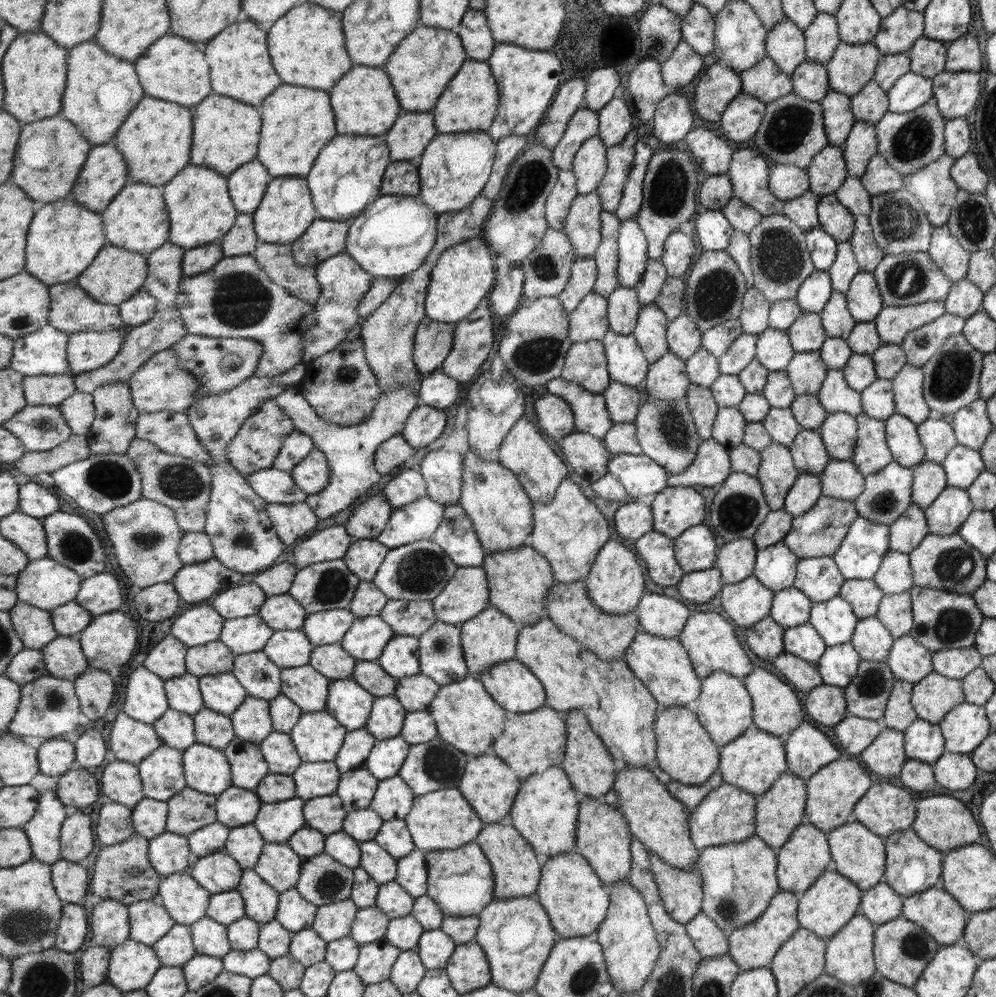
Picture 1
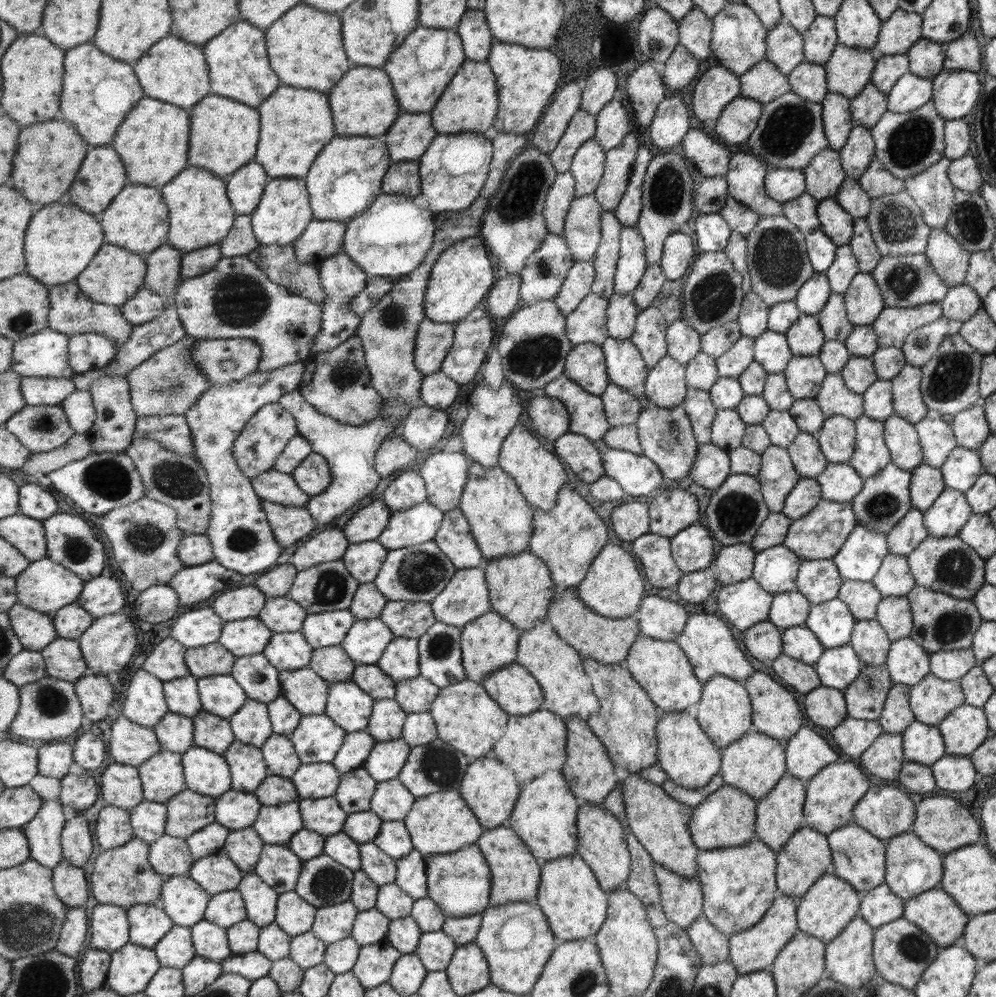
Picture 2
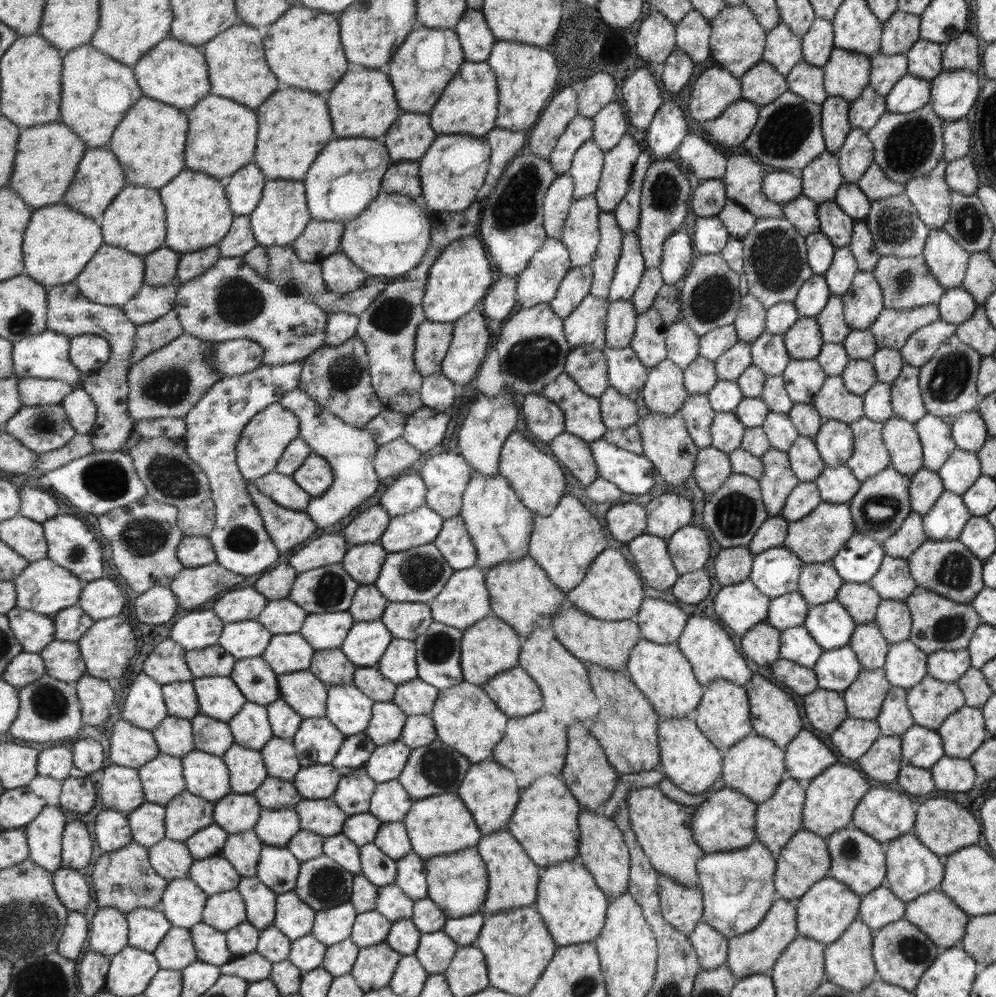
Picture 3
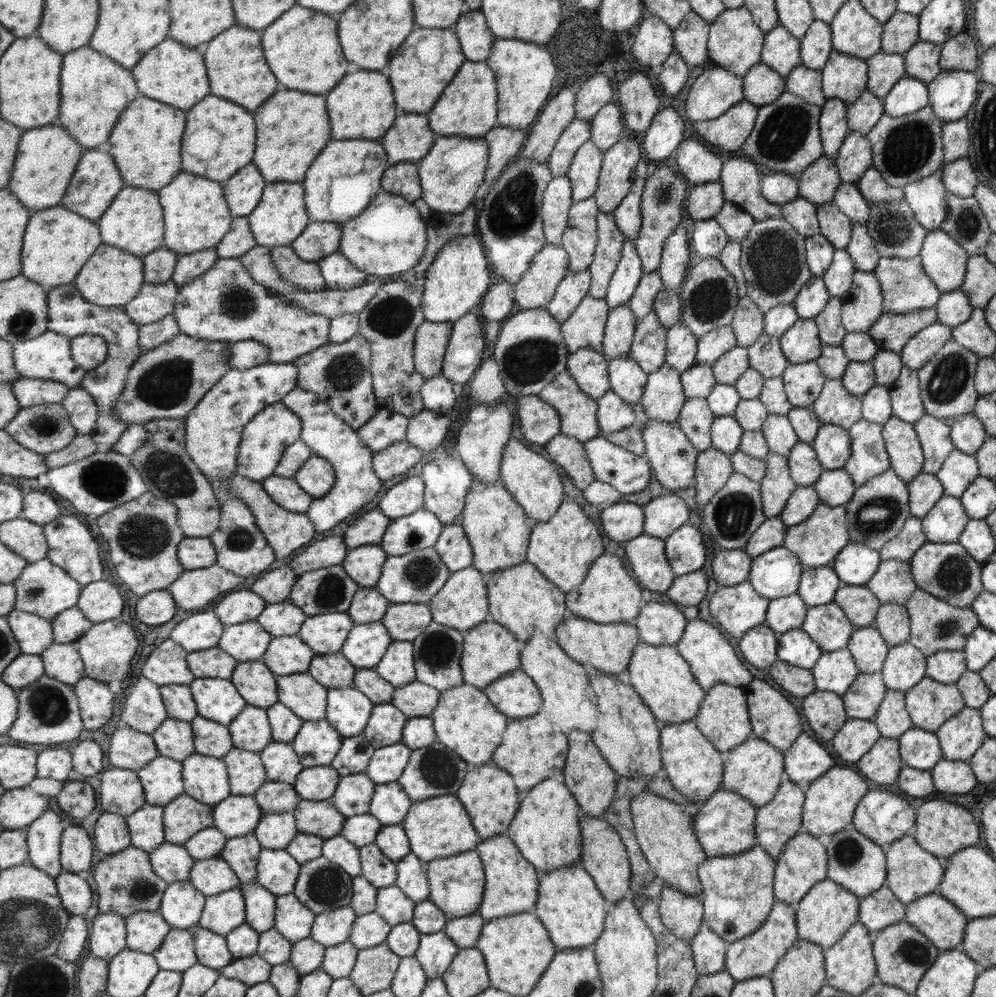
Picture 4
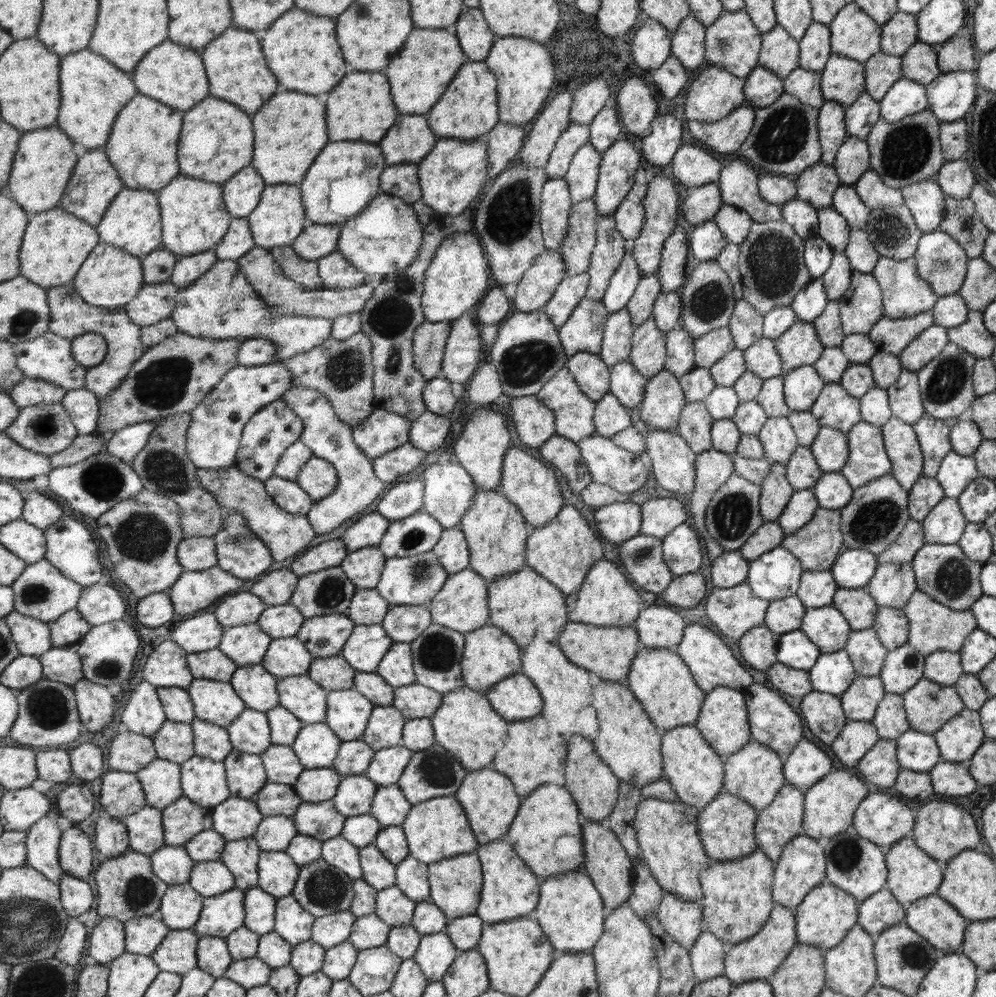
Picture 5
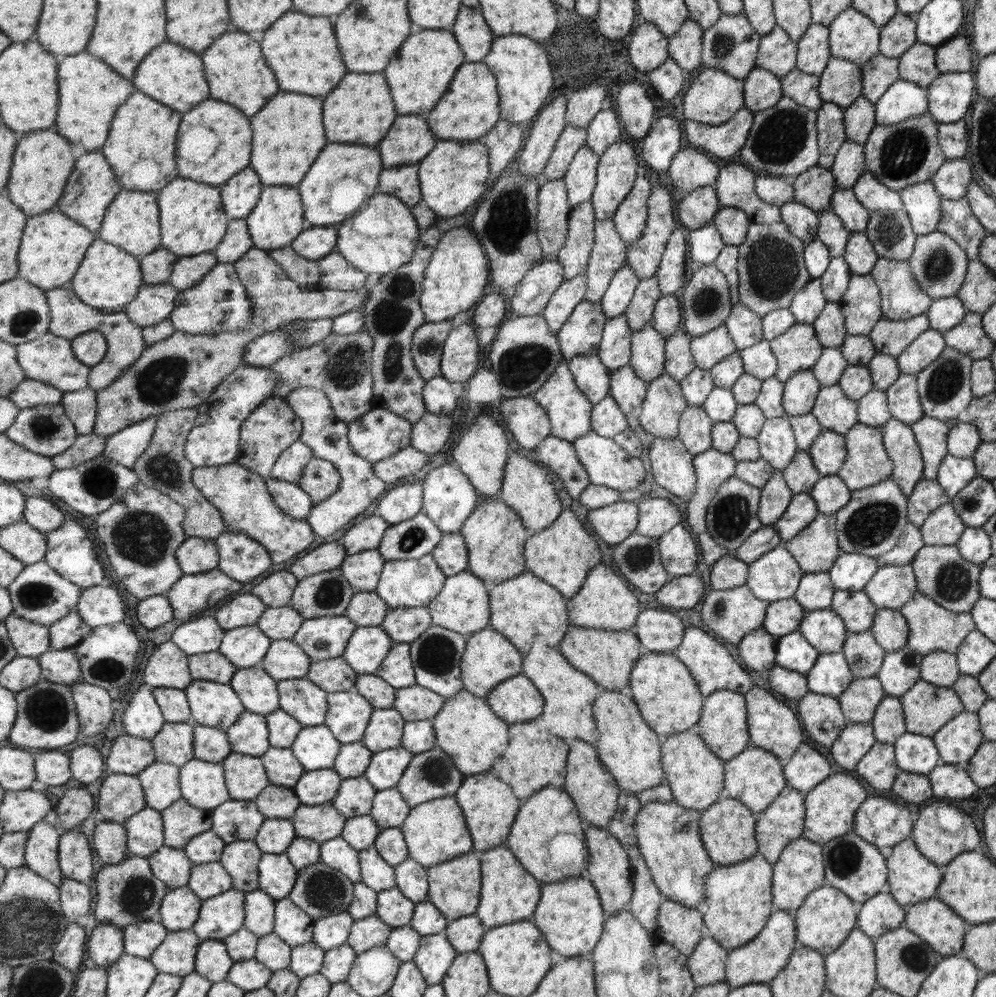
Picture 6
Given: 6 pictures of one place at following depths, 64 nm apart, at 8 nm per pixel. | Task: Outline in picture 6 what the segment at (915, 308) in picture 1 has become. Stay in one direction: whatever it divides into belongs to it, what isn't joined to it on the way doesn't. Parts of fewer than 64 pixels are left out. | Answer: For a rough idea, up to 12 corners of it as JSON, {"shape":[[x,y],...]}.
{"shape":[[926,313],[879,319],[866,334],[877,354],[896,357],[929,329]]}

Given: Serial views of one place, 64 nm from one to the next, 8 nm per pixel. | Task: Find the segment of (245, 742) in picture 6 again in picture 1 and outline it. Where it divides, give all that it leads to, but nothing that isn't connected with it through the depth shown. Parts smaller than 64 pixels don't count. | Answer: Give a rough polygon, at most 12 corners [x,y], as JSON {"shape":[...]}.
{"shape":[[250,694],[230,716],[236,736],[260,745],[274,731],[270,701]]}

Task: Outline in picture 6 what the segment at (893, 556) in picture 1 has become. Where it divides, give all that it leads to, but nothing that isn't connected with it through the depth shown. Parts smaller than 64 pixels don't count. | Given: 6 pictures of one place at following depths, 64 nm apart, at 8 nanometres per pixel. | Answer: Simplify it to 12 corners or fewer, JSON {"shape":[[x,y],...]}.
{"shape":[[878,566],[862,591],[898,610],[916,591],[912,566]]}

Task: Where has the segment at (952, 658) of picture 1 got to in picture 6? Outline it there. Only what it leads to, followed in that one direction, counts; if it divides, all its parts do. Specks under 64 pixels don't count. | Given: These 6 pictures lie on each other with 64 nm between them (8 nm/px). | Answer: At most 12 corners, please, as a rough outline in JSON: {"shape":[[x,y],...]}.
{"shape":[[954,654],[921,659],[919,679],[950,687],[959,675]]}

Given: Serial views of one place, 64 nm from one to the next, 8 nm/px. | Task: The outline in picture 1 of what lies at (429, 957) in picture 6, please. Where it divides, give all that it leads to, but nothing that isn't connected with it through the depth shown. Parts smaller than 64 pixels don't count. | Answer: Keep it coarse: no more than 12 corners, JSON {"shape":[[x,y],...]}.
{"shape":[[442,929],[428,930],[417,951],[428,970],[446,969],[456,946]]}

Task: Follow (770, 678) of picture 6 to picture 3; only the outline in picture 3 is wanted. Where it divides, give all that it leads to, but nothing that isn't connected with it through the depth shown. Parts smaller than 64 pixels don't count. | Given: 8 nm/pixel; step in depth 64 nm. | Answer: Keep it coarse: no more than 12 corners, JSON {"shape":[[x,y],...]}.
{"shape":[[785,658],[769,666],[773,678],[798,696],[818,688],[811,668]]}

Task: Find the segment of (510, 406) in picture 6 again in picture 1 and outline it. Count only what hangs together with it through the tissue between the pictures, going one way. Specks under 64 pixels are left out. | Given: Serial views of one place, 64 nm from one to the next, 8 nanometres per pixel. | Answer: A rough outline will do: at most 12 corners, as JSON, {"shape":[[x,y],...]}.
{"shape":[[547,392],[535,400],[541,431],[557,442],[576,432],[564,398]]}

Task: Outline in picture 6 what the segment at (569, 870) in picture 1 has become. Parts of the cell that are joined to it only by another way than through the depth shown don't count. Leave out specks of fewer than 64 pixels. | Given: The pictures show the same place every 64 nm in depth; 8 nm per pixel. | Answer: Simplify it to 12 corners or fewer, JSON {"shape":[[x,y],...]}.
{"shape":[[592,880],[542,885],[533,921],[555,952],[591,955],[607,915]]}

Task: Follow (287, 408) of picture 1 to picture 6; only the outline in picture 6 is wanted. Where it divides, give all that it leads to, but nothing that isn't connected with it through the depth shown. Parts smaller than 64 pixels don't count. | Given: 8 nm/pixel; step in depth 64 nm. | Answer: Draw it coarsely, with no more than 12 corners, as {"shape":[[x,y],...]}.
{"shape":[[325,391],[284,398],[304,422],[300,440],[333,462],[340,490],[306,519],[321,537],[343,530],[387,490],[351,449],[347,422]]}

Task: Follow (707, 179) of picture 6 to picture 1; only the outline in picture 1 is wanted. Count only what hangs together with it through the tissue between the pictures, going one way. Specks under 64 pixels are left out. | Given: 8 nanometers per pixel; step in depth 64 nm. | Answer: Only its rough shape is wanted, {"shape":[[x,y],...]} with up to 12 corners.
{"shape":[[703,128],[683,142],[704,176],[722,175],[733,150],[725,138]]}

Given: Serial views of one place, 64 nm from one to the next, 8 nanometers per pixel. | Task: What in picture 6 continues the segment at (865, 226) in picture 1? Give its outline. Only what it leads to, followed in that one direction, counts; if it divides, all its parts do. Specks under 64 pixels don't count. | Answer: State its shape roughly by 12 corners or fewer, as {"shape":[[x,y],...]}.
{"shape":[[850,231],[842,257],[851,274],[878,259],[862,231]]}

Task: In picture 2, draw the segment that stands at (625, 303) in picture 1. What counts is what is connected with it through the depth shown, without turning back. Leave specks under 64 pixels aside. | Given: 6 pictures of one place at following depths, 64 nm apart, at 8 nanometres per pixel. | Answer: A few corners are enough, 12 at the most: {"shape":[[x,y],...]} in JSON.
{"shape":[[613,294],[608,336],[628,340],[640,307],[631,295]]}

